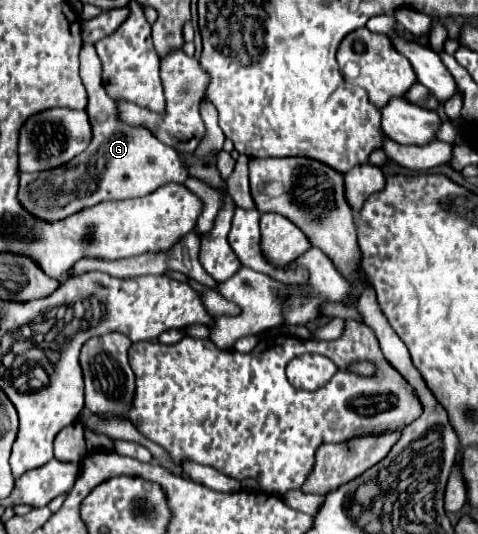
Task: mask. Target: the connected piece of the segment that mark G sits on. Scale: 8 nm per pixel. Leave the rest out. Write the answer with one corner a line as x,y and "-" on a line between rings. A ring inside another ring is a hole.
83,44
79,58
81,80
89,94
87,112
93,126
93,140
85,152
81,152
65,166
27,176
23,174
19,200
29,212
43,220
61,220
85,206
93,206
103,200
145,196
167,182
183,184
189,178
189,166
173,146
163,144
145,126
131,126
119,118
117,104
105,94
101,84
101,62
95,48
91,44

